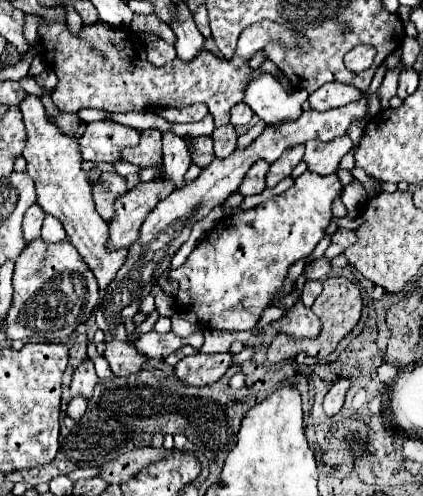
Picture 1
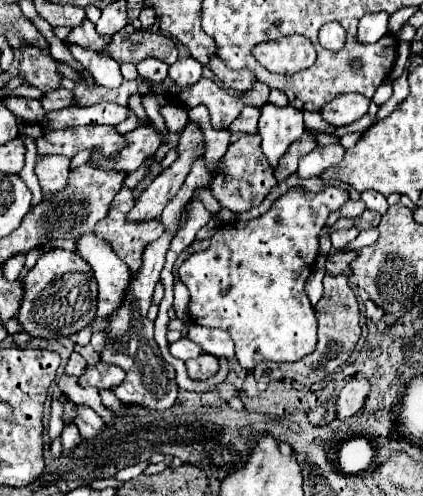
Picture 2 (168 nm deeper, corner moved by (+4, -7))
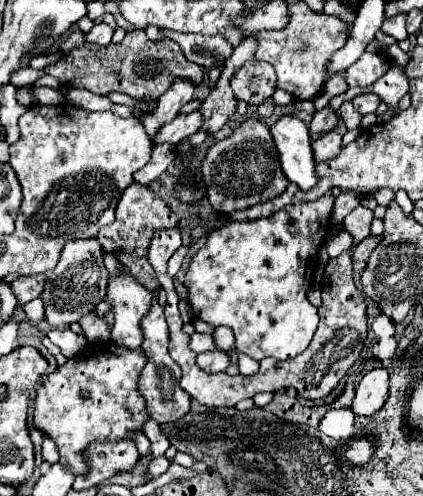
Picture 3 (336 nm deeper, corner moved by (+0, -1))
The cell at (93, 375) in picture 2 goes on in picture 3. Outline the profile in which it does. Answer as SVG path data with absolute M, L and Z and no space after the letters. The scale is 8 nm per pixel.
M97 342L89 344L77 358L71 358L65 366L57 368L49 374L37 390L35 398L35 426L49 434L61 454L61 462L73 470L73 474L85 474L87 466L83 462L83 448L93 440L107 440L107 438L127 438L129 432L141 430L143 422L149 418L145 412L145 402L137 392L137 380L147 362L147 356L137 348L129 350L123 346L115 346L115 342Z

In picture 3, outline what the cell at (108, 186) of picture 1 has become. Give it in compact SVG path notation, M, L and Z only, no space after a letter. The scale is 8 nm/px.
M133 182L131 186L127 186L127 190L123 192L123 196L117 204L115 222L109 226L103 226L103 230L99 230L99 234L97 234L97 240L103 246L103 250L117 256L117 260L129 268L129 272L137 278L139 284L143 284L149 292L153 292L155 288L159 288L159 282L155 278L151 264L147 262L149 240L153 238L153 234L157 230L173 228L173 226L177 226L177 222L179 222L177 216L169 210L169 206L153 190Z

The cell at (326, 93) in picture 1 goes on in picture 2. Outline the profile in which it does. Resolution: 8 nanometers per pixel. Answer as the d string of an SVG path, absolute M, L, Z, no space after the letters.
M341 94L335 100L331 100L329 104L325 104L321 108L321 114L331 126L341 128L341 126L347 126L347 124L363 118L369 110L369 104L371 104L371 100L365 96Z

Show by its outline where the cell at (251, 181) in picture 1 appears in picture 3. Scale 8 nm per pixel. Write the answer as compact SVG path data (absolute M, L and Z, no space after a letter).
M245 120L231 136L215 142L207 150L207 156L203 162L203 178L207 184L207 198L213 206L213 210L219 214L231 214L235 210L251 208L253 204L271 200L271 198L279 196L289 184L289 180L283 178L283 172L279 170L279 156L275 154L275 144L271 144L271 134L269 134L267 126L259 120Z

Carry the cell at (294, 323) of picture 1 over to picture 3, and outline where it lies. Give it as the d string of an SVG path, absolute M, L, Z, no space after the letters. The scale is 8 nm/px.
M327 192L315 202L285 206L269 218L229 222L223 228L213 230L205 246L199 248L191 258L185 274L193 316L209 322L211 326L229 326L235 332L237 350L255 360L263 360L267 356L277 360L291 360L307 350L319 324L317 308L307 300L307 290L311 286L319 246L329 234L333 202L335 196Z

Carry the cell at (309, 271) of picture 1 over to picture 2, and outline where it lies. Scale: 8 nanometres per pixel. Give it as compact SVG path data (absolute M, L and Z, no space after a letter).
M345 250L345 252L335 252L327 258L327 272L329 274L343 274L345 268L357 258L357 252Z

